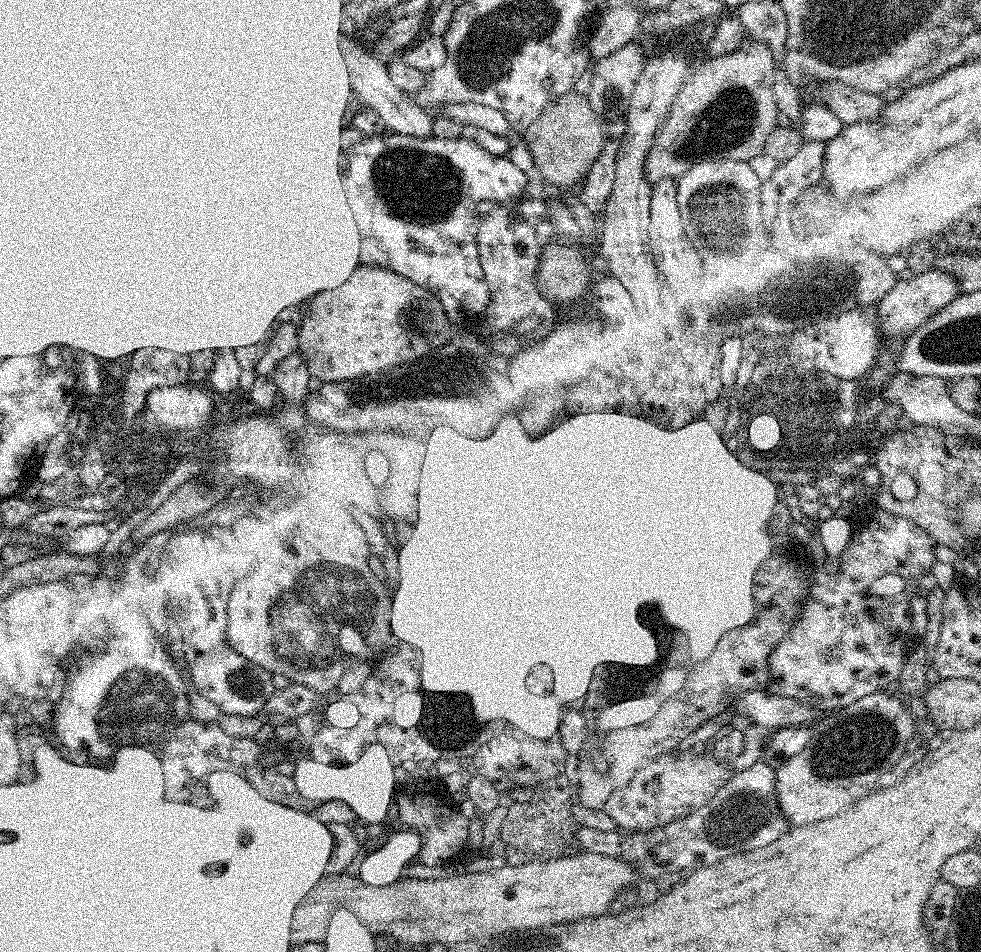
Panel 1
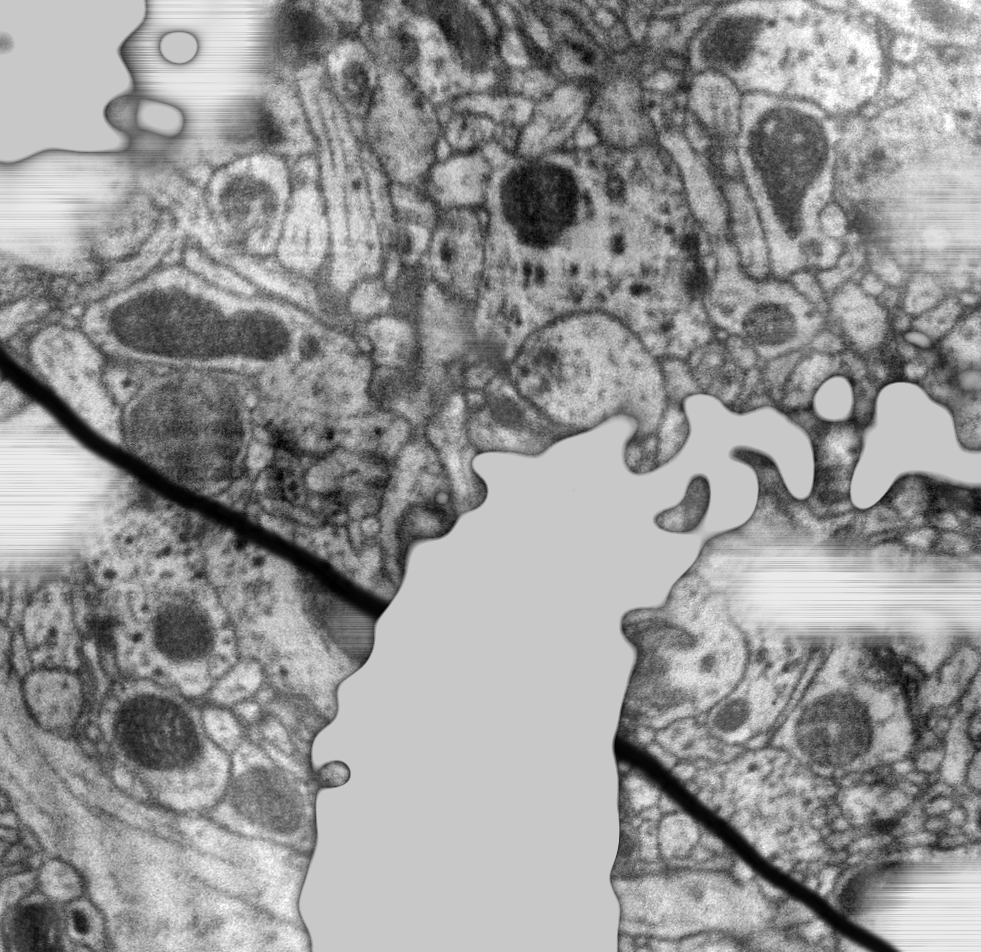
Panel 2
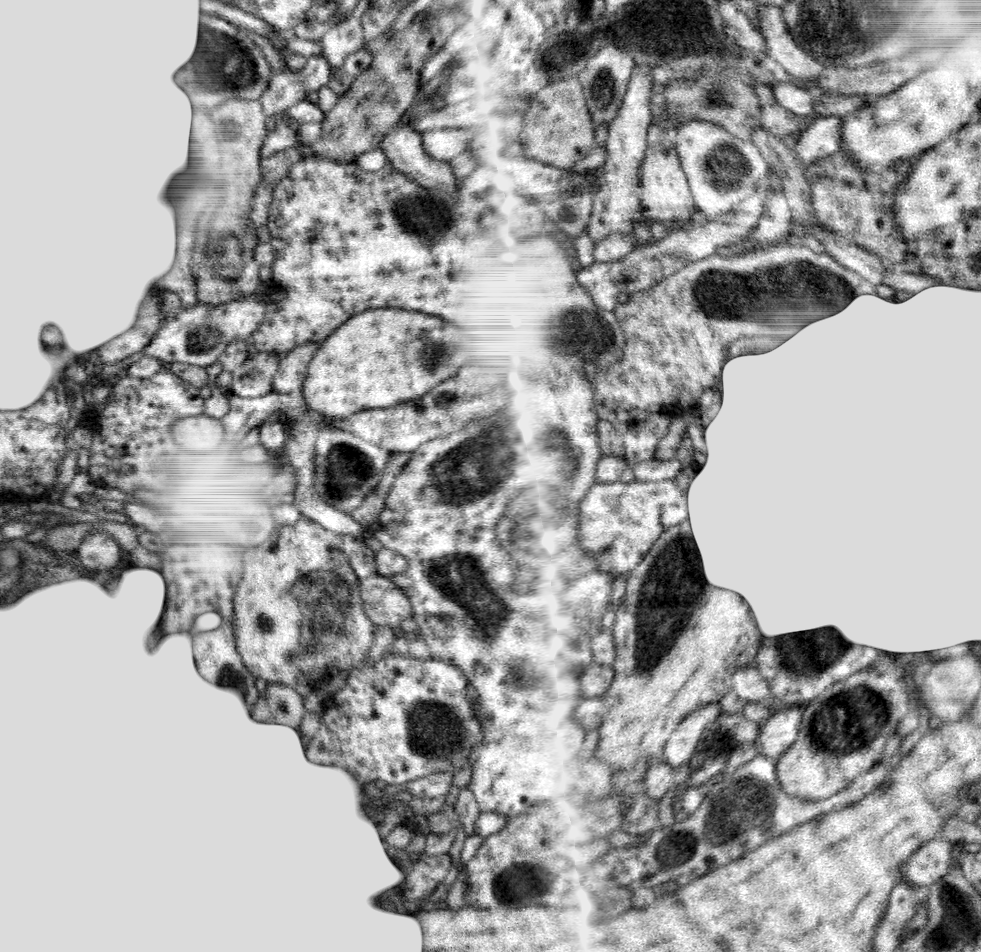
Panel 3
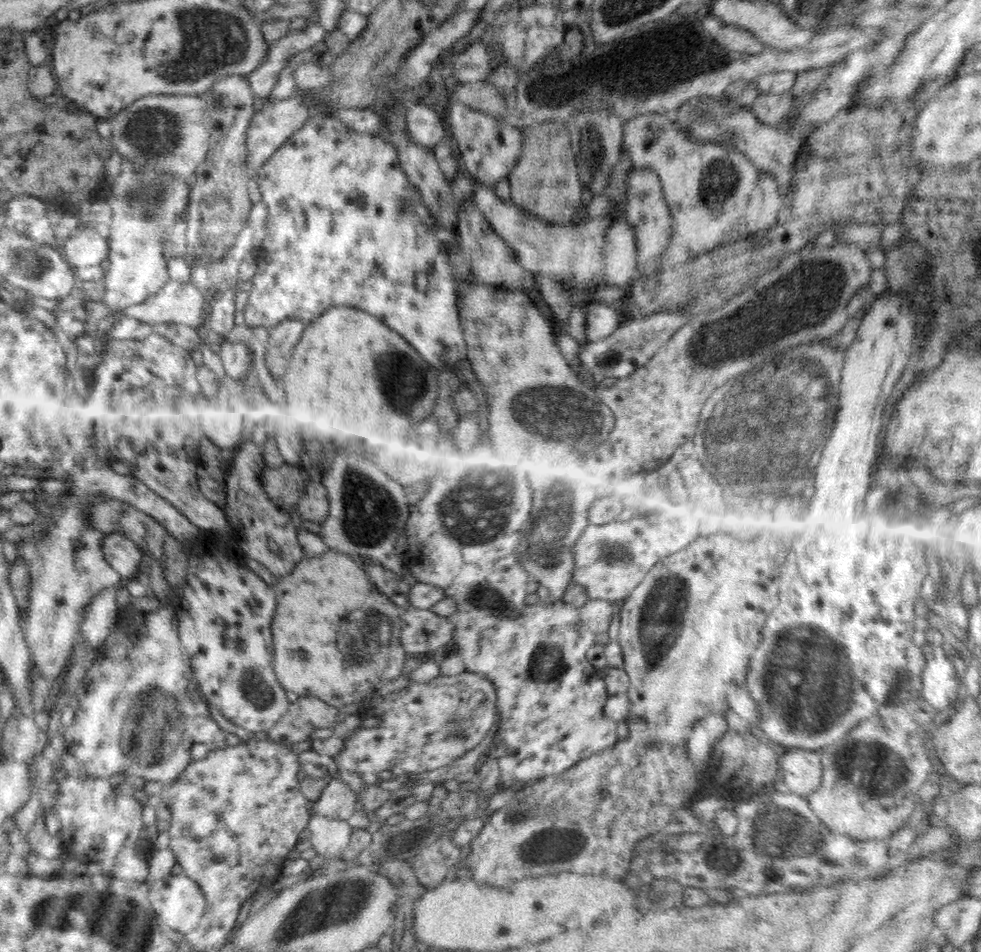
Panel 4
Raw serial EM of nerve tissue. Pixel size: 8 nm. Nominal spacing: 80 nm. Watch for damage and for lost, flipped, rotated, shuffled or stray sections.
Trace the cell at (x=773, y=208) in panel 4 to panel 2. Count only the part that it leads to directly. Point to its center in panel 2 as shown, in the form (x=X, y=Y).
(x=225, y=279)

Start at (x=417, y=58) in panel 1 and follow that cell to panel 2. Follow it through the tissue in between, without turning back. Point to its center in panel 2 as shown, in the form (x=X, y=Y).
(x=512, y=50)

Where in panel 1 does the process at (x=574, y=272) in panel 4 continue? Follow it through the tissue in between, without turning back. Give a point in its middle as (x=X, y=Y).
(x=406, y=204)

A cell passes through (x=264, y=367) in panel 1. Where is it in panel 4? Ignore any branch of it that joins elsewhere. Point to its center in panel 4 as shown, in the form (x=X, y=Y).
(x=282, y=340)

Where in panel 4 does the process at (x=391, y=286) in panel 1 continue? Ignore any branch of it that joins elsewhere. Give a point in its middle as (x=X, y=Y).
(x=353, y=370)

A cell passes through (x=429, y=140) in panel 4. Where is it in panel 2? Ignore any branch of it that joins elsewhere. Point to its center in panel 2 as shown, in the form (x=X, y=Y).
(x=513, y=111)

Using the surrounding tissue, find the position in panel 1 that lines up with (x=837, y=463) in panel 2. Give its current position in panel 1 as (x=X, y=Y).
(x=148, y=449)

